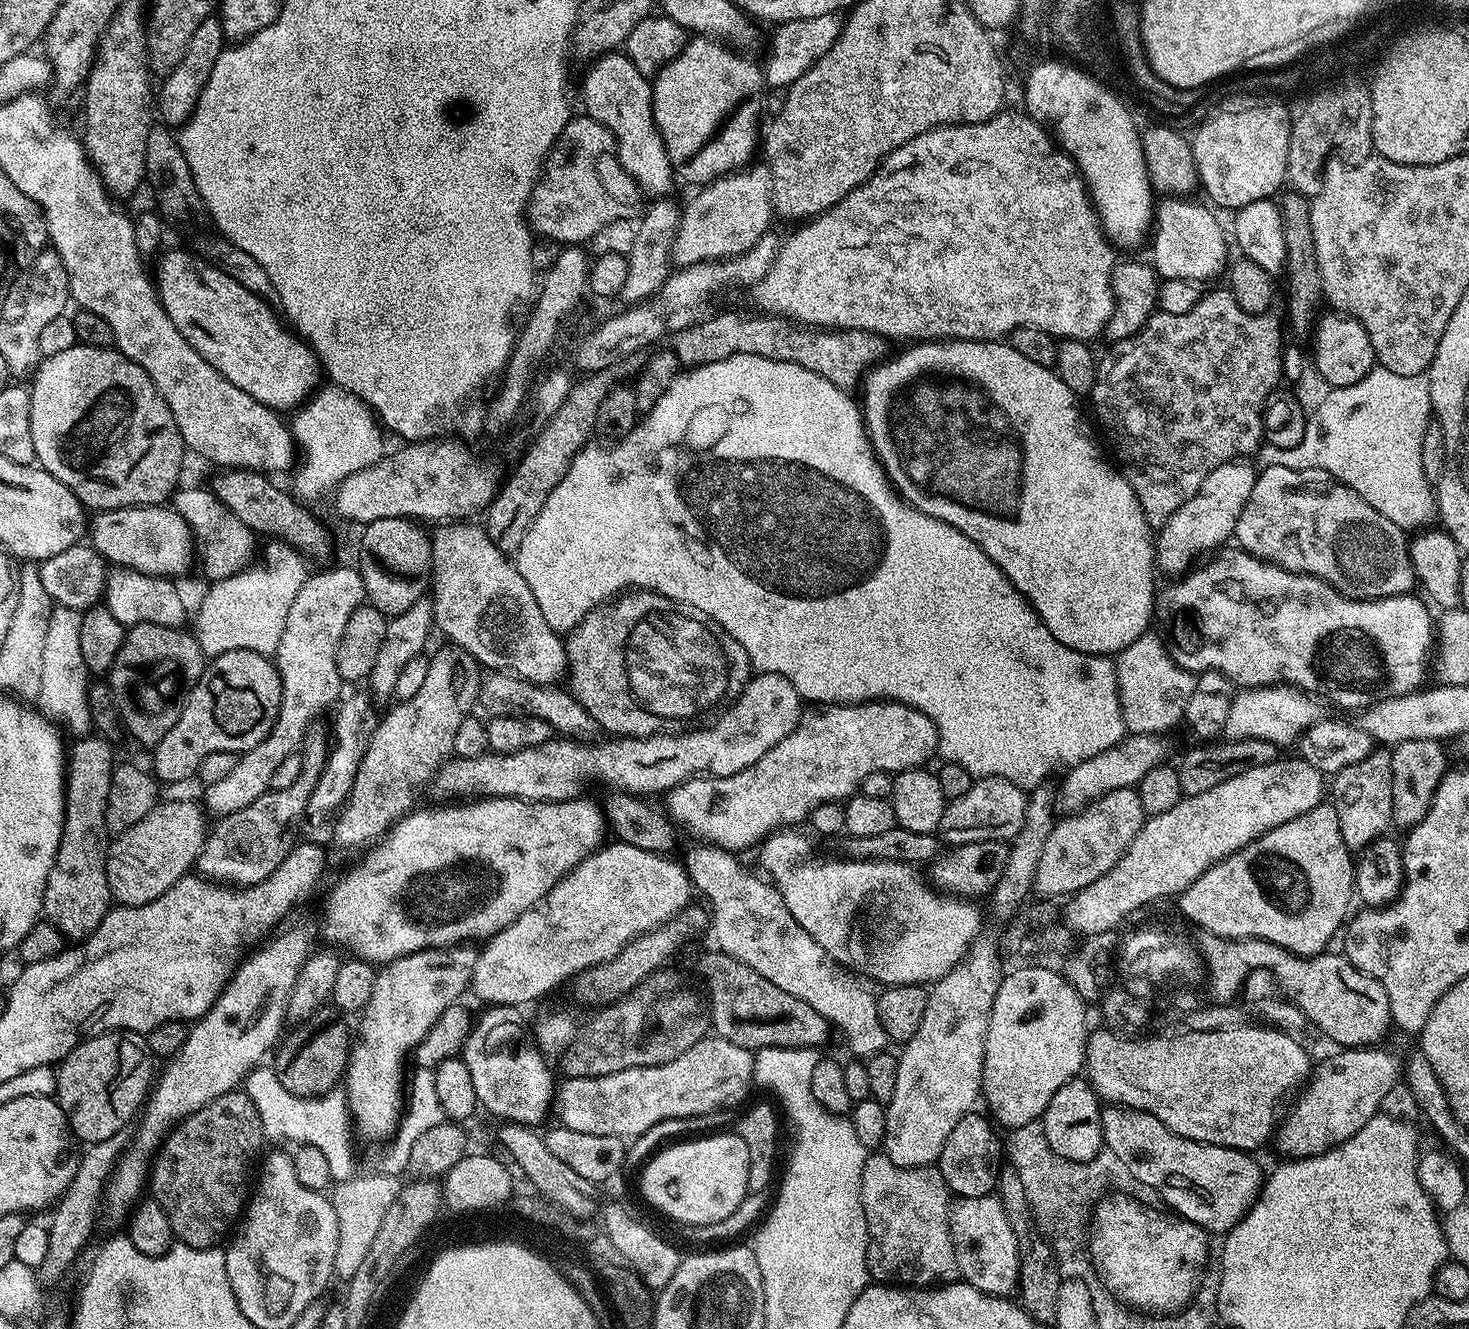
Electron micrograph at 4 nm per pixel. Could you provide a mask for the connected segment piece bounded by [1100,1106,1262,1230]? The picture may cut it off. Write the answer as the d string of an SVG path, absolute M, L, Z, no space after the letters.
M1108 1106L1100 1117L1104 1147L1122 1158L1138 1183L1145 1180L1160 1188L1161 1201L1184 1220L1207 1224L1210 1230L1226 1228L1244 1217L1260 1194L1262 1172L1260 1176L1255 1155L1226 1146L1199 1144L1186 1137L1176 1139L1154 1114L1133 1108Z

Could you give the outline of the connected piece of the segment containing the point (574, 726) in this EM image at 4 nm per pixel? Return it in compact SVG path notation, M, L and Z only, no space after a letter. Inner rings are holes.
M493 671L481 683L478 697L481 709L484 708L489 717L534 717L542 718L555 733L566 738L584 740L590 738L598 725L589 712L577 702L571 691L559 685L534 684L520 679L512 673ZM489 676L489 677L488 677Z

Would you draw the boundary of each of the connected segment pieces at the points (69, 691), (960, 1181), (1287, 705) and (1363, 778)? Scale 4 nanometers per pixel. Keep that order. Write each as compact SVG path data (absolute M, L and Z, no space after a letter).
M53 607L50 626L46 629L46 642L42 645L42 682L38 708L72 738L83 738L93 731L88 701L90 673L86 662L82 662L81 635L81 613L74 609Z
M979 1111L968 1112L950 1130L950 1138L946 1138L946 1146L942 1146L942 1154L938 1167L946 1182L949 1193L957 1197L982 1198L993 1195L998 1184L1002 1167L1002 1140L996 1137L997 1129L987 1115L979 1116Z
M1286 684L1266 688L1246 688L1233 695L1230 712L1226 714L1222 725L1222 732L1225 732L1223 735L1230 740L1262 738L1277 746L1295 745L1300 735L1321 719L1322 712L1319 706L1321 707L1308 693Z
M1380 746L1366 754L1354 766L1335 773L1330 784L1330 803L1338 814L1338 826L1342 830L1342 842L1353 850L1361 850L1372 840L1379 840L1392 824L1392 753Z

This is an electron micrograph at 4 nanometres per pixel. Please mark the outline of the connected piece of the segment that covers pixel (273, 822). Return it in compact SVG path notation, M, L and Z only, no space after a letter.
M313 725L303 739L300 751L302 771L292 786L283 790L268 789L245 809L221 817L217 825L211 827L195 863L197 871L205 879L248 887L264 881L284 861L295 841L292 834L294 826L305 817L310 794L328 763L330 744L326 742L326 732L321 726Z

